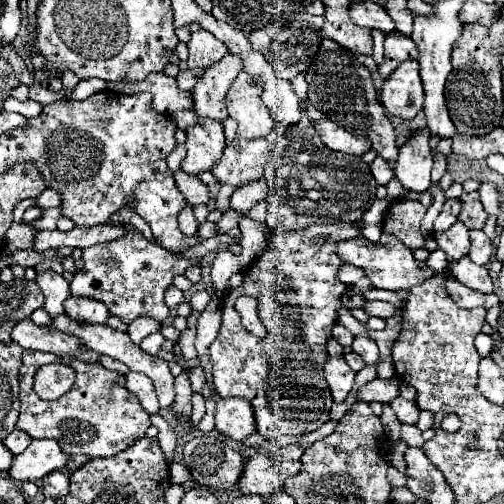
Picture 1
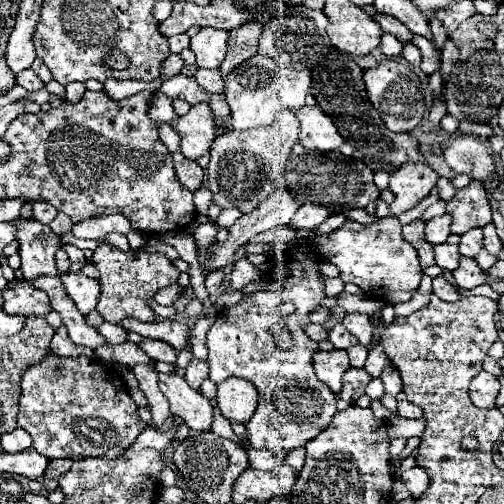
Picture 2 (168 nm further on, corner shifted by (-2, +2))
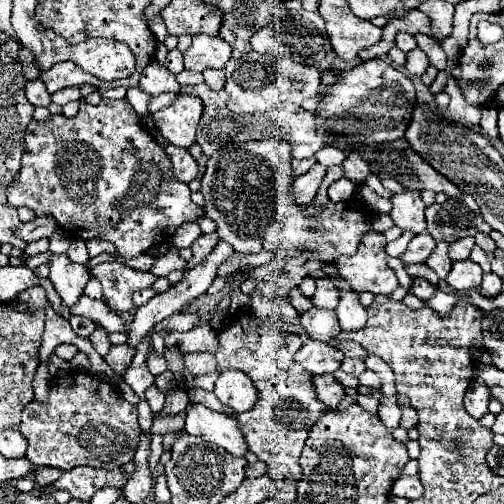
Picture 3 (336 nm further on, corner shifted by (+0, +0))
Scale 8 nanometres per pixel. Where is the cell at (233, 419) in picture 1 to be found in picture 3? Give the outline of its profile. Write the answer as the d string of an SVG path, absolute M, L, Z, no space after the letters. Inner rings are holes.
M241 370L221 372L213 392L223 404L231 406L235 414L253 408L257 402L257 388L253 386L253 380Z

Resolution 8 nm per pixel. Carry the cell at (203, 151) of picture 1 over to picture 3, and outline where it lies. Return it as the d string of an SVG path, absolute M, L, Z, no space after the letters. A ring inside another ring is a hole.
M177 94L177 100L171 106L153 114L159 134L179 148L189 148L195 144L197 124L203 112L201 98L193 94Z

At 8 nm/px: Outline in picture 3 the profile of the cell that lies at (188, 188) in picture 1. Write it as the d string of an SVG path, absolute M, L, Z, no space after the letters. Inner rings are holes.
M167 144L167 146L163 146L165 148L165 152L167 152L167 156L171 158L171 162L173 162L173 170L175 170L175 176L177 176L177 180L181 180L181 182L191 182L195 176L197 176L197 170L199 170L199 166L197 166L197 162L193 160L193 156L187 152L187 150L181 150L179 146L173 146L173 144Z

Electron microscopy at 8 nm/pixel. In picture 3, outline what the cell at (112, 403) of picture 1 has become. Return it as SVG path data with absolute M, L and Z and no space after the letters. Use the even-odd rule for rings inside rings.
M77 370L65 372L61 378L55 378L49 388L49 402L41 404L33 400L23 412L19 430L29 442L27 460L33 466L51 466L63 472L75 466L93 466L93 468L113 470L131 462L141 436L141 428L137 422L137 406L125 402L119 396L119 392L113 388L115 386L99 380L97 376L91 376L87 372L77 372Z

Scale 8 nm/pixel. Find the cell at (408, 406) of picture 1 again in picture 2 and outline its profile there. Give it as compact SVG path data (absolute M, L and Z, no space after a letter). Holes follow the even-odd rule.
M403 392L397 394L397 406L399 406L399 412L397 414L403 416L403 418L421 418L423 416L423 410L419 406L411 404L407 400L407 396L403 396Z

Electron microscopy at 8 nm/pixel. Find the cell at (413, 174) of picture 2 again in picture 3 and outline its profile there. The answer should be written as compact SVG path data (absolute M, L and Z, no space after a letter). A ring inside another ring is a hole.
M405 190L401 194L393 194L391 202L393 202L391 218L395 226L399 226L403 232L421 234L427 228L425 214L423 214L425 204L417 190Z

